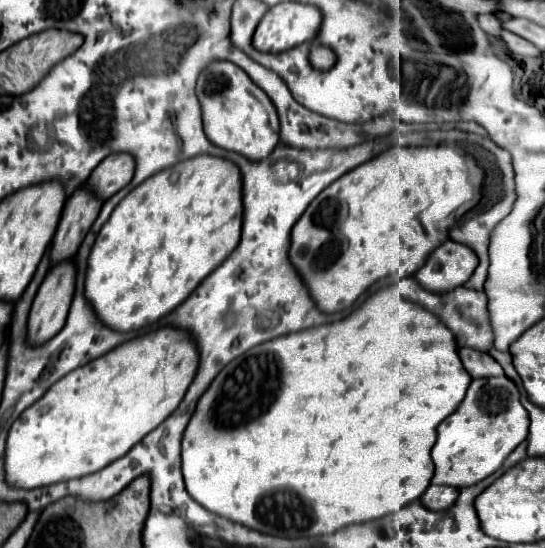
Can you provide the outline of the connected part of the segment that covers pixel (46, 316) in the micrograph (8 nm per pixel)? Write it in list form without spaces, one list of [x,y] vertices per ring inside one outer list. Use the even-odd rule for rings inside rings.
[[[73,260],[61,262],[53,270],[49,270],[29,314],[27,324],[29,346],[41,346],[49,342],[65,326],[69,304],[73,298],[73,288],[75,288]]]

